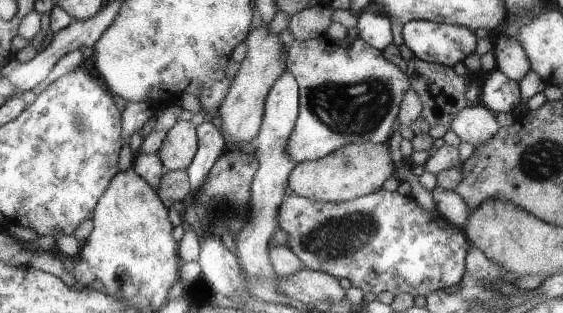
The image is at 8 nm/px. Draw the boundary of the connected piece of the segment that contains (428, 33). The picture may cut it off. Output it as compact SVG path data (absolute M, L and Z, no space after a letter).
M412 20L404 24L404 42L421 60L455 66L477 50L473 29L435 21Z

